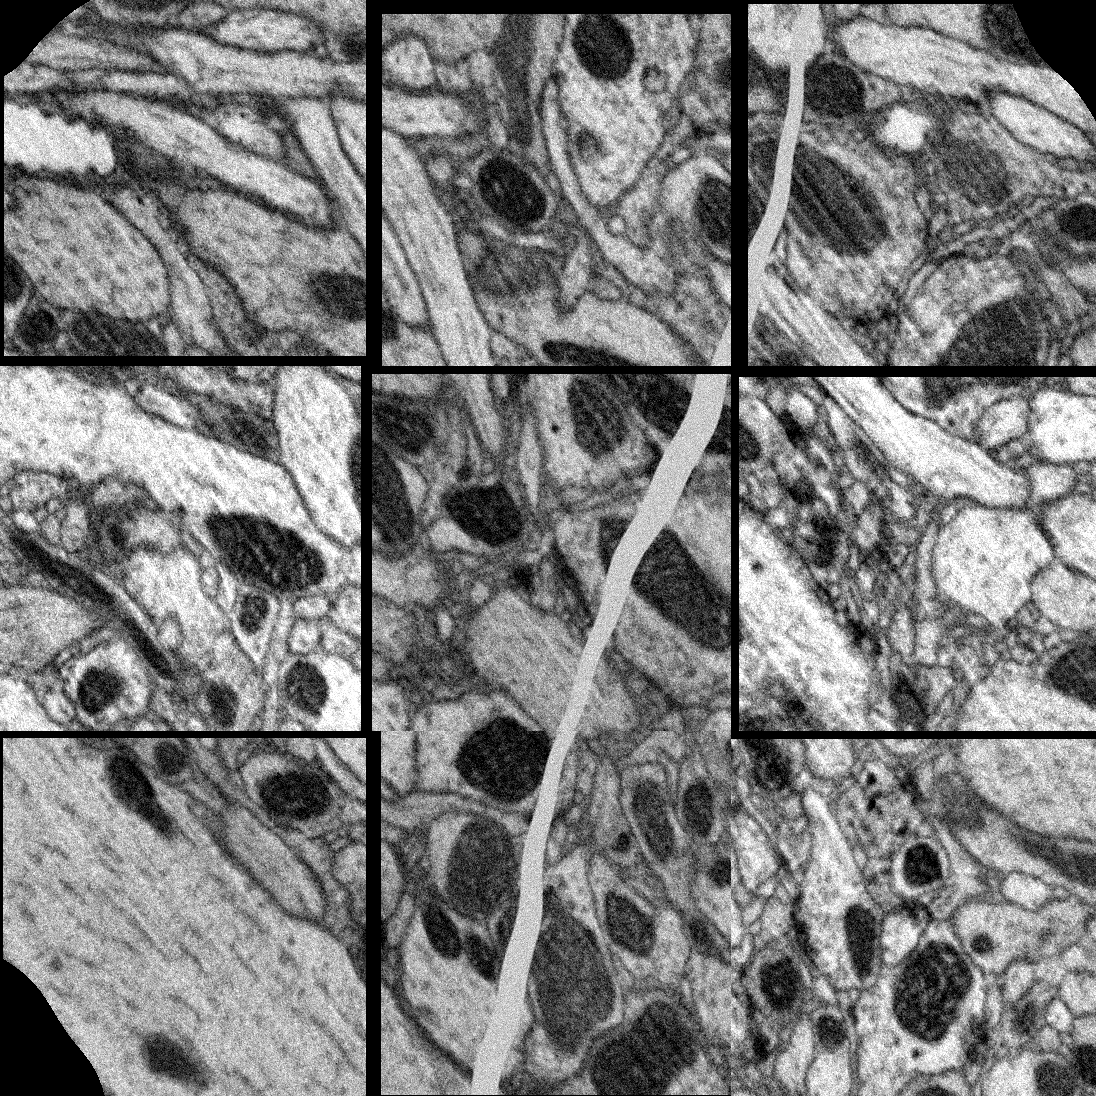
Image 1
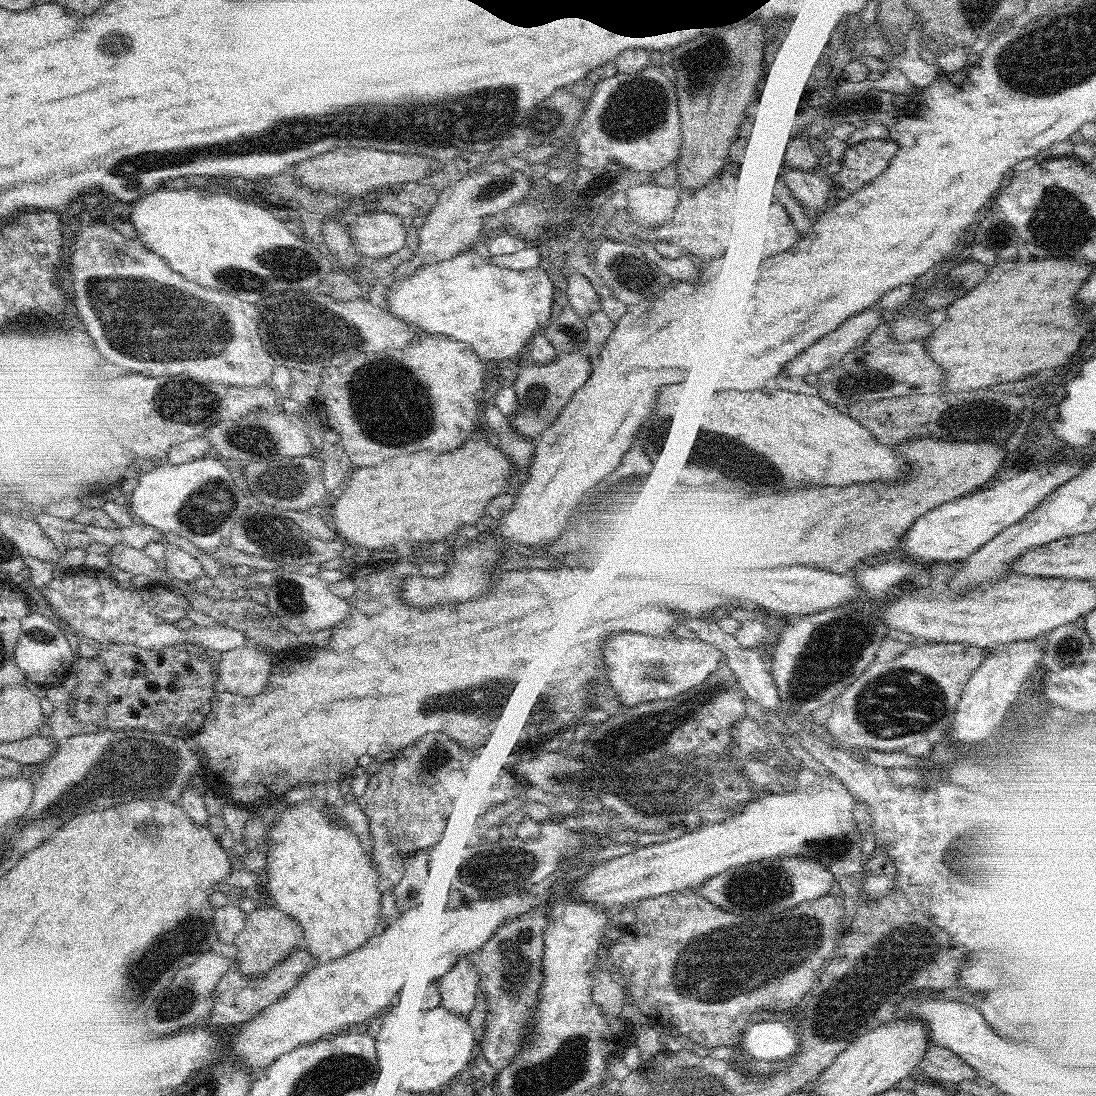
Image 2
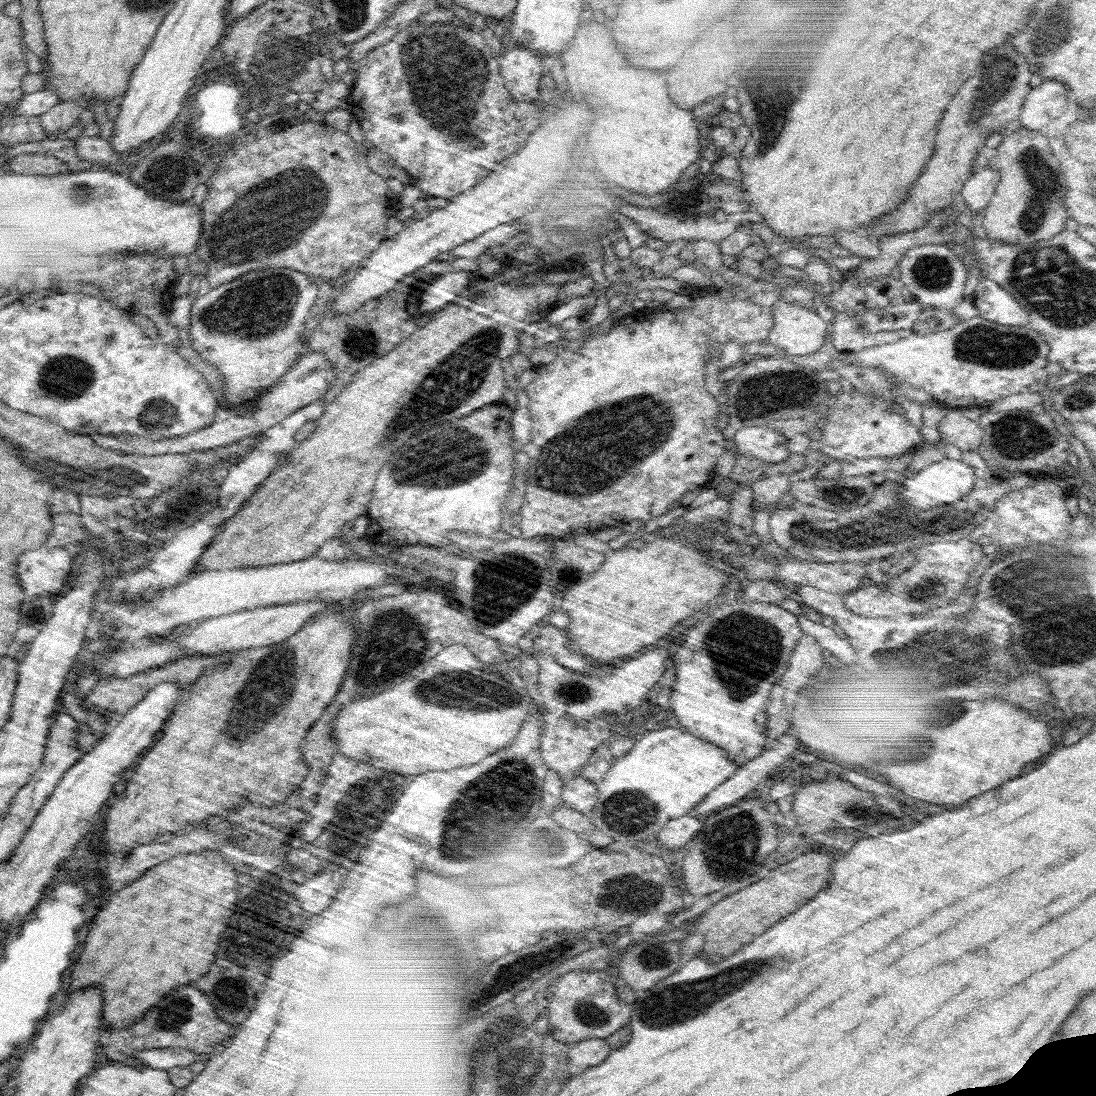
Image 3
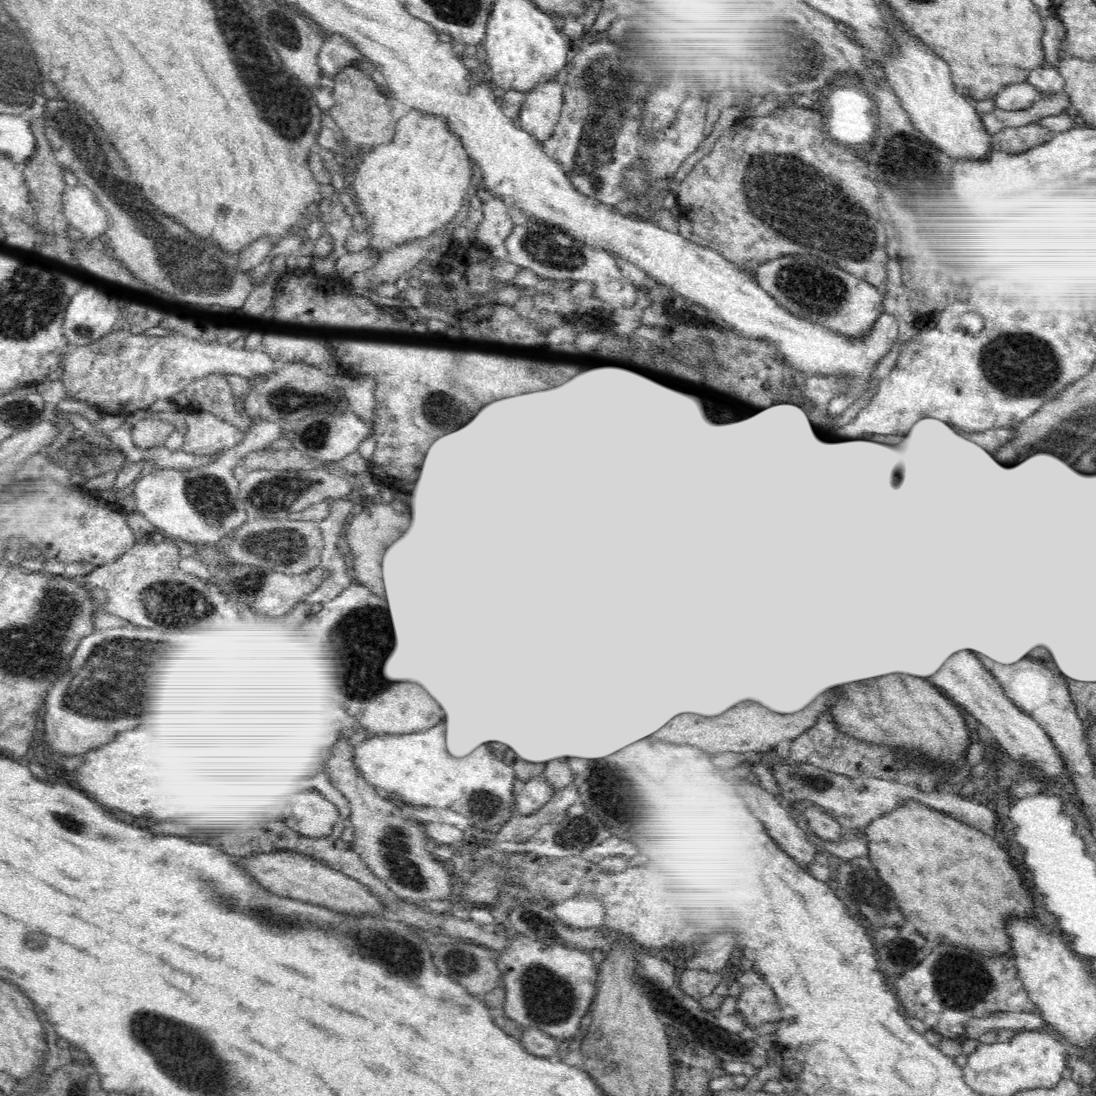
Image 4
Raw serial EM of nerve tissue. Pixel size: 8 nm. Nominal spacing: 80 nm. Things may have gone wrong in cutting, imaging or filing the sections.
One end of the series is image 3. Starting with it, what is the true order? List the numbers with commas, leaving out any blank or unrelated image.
3, 1, 4, 2

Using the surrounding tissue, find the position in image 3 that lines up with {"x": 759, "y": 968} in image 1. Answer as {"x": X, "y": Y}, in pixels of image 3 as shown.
{"x": 993, "y": 453}

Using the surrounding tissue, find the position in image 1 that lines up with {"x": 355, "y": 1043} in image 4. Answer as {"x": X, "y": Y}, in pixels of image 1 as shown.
{"x": 123, "y": 886}

